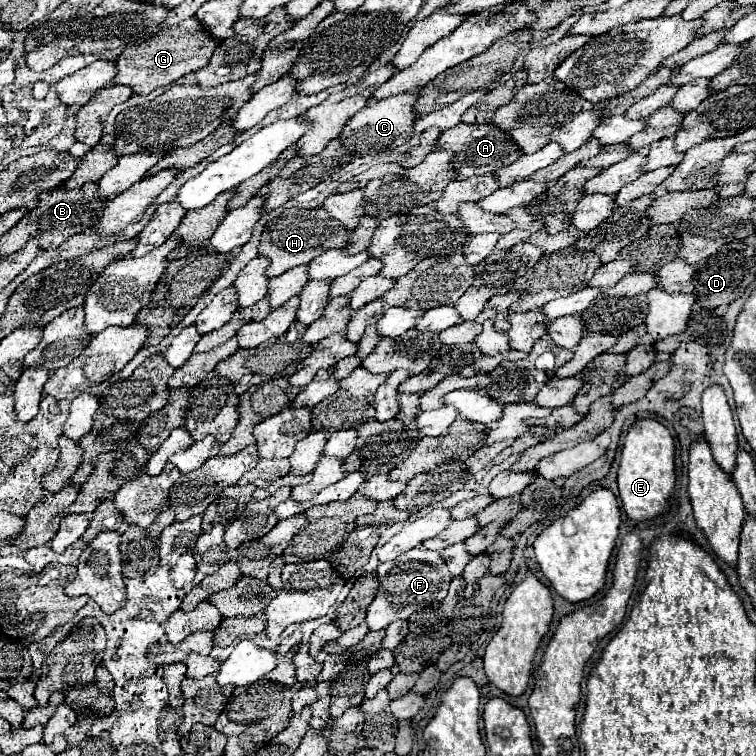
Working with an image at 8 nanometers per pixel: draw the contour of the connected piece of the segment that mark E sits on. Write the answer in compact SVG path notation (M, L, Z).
M636 420L624 438L618 460L618 490L622 508L632 520L648 520L658 516L666 506L674 490L674 440L666 426L658 420Z

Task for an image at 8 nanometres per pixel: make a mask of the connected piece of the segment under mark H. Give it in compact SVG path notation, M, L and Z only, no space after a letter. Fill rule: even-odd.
M288 208L284 212L280 212L280 216L274 216L264 226L258 254L270 260L268 278L272 278L272 276L278 276L294 266L308 264L314 256L318 256L330 248L342 248L348 242L348 236L350 236L350 230L342 228L322 208L314 208L314 210Z

